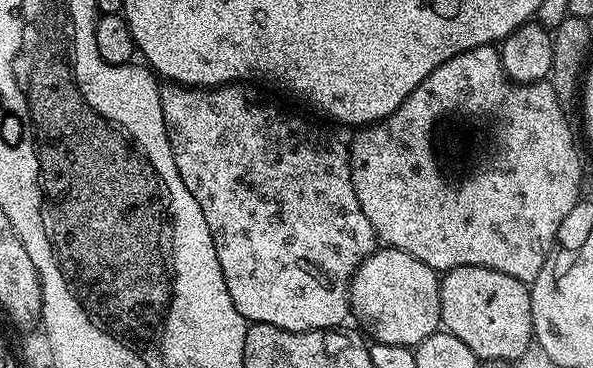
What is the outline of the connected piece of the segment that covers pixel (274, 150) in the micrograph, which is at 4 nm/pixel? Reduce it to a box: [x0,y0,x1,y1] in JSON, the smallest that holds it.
[160,82,377,331]

